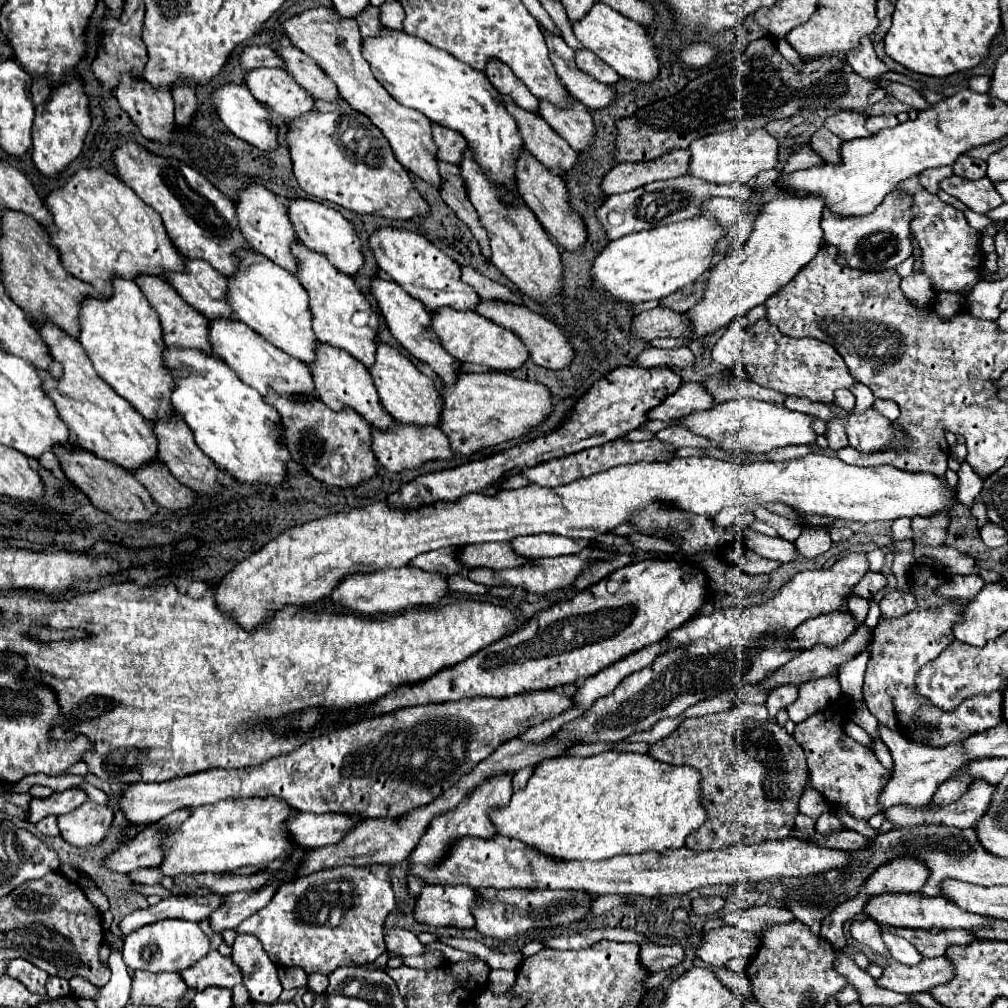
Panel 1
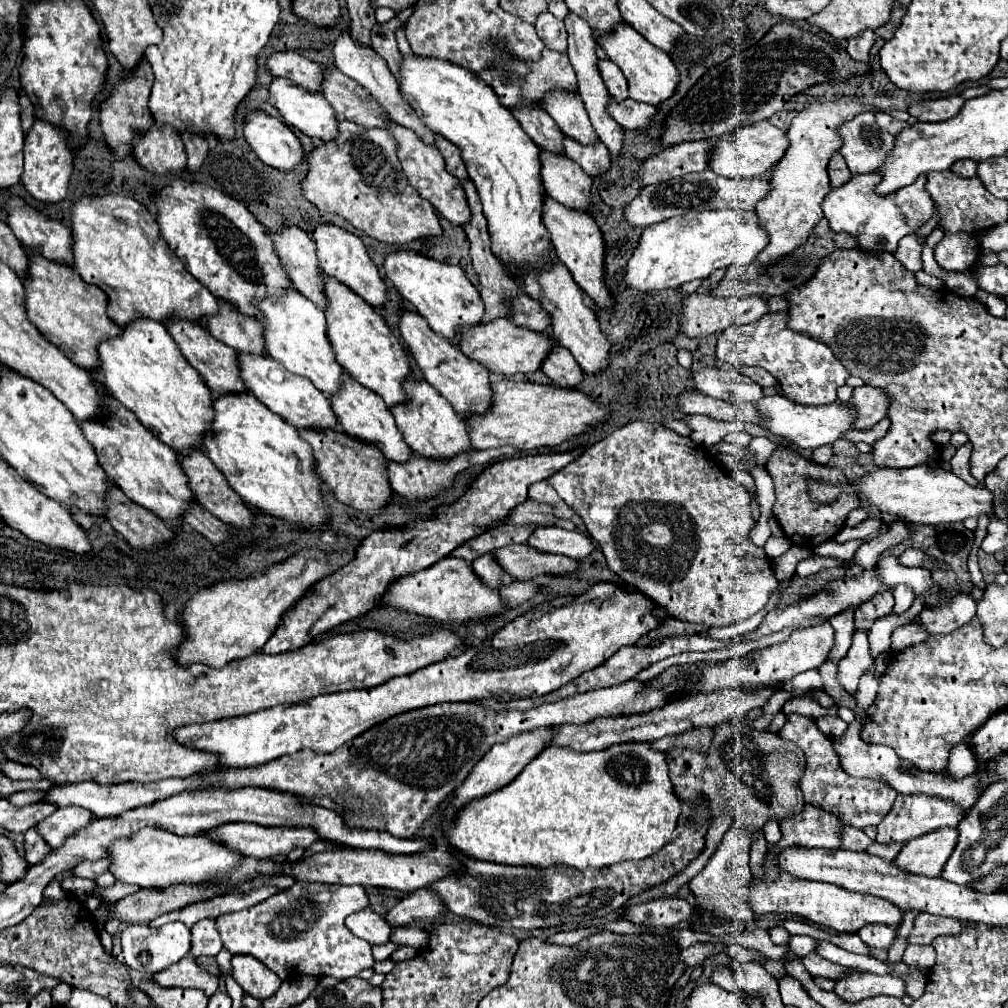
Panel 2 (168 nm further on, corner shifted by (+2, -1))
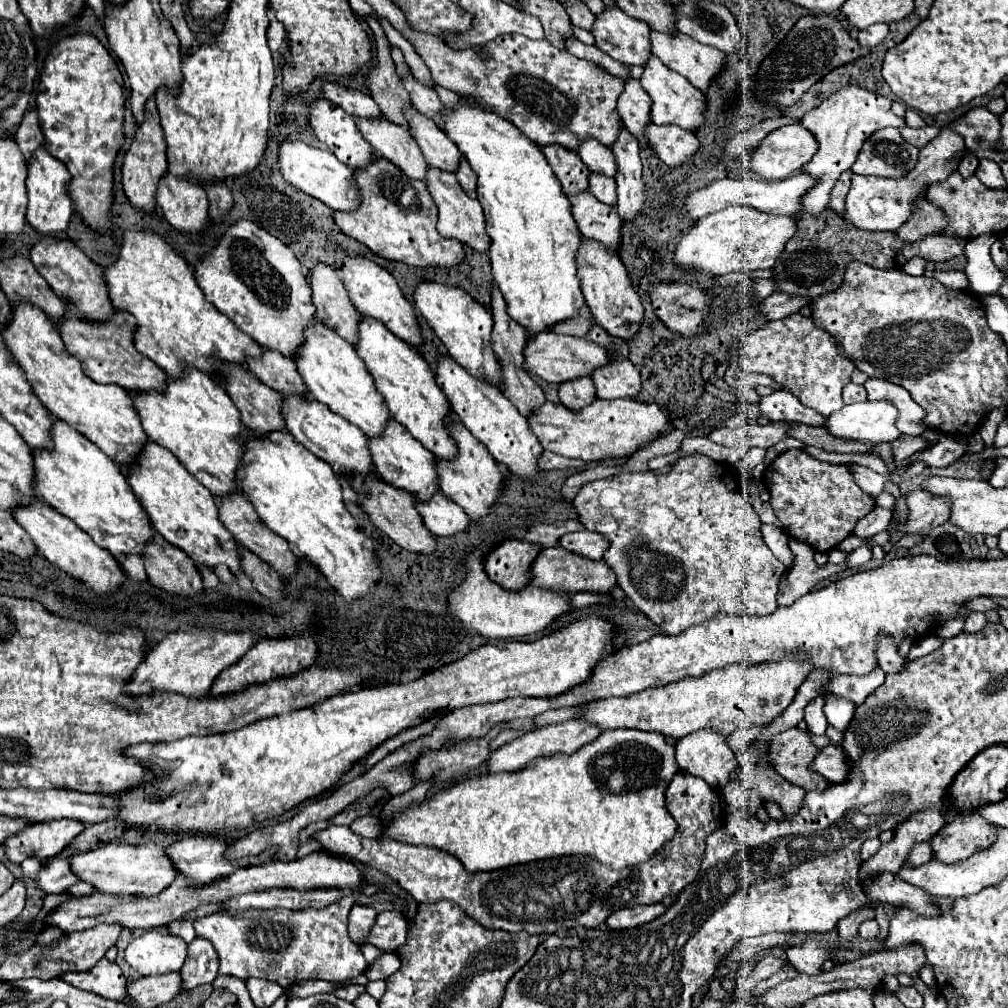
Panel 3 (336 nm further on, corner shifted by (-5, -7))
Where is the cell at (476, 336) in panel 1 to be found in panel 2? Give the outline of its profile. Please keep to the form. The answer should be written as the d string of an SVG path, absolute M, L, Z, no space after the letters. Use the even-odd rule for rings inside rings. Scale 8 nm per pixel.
M495 319L491 323L479 323L477 327L461 327L459 331L459 351L467 355L469 359L481 363L491 373L499 373L503 377L511 377L515 373L531 373L537 371L547 357L547 353L553 349L553 339L535 333L531 329L515 327L509 319Z

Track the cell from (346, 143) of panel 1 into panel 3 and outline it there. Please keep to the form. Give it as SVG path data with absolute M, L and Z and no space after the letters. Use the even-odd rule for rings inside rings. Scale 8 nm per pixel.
M382 157L364 173L356 173L356 181L364 197L360 209L356 213L334 213L334 221L344 235L360 241L378 257L410 267L450 269L464 261L464 247L458 241L440 237L436 231L436 205L424 183L412 181Z

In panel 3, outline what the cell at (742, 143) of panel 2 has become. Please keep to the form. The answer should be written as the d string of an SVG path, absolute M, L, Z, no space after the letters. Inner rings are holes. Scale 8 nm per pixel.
M802 123L772 131L754 149L752 171L764 179L784 179L798 173L818 151L818 141Z

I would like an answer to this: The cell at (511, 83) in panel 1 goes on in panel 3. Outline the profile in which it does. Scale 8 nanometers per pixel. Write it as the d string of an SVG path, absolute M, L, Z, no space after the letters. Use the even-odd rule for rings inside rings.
M544 147L542 153L546 155L554 175L562 183L562 191L566 195L576 195L588 189L588 167L580 161L580 157L564 147Z

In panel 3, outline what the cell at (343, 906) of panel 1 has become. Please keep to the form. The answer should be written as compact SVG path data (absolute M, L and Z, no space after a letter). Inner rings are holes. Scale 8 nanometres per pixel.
M348 895L326 909L300 909L288 911L276 909L248 909L232 915L232 911L216 913L210 917L196 919L196 937L208 939L218 957L218 975L232 975L238 979L262 977L288 987L294 981L304 979L324 979L324 981L344 981L358 977L366 971L366 961L362 957L360 945L348 937L348 913L354 905L356 895Z

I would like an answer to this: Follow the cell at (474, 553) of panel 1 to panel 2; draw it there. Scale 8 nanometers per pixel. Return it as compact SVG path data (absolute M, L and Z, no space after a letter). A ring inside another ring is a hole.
M507 545L491 551L491 555L505 573L519 581L527 581L543 573L565 575L573 573L579 567L575 559L533 551L533 547L529 545Z

